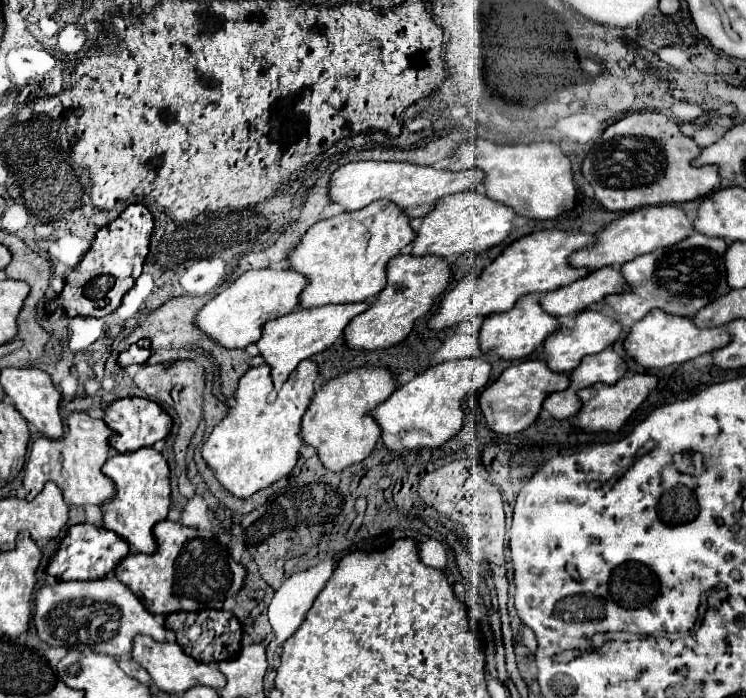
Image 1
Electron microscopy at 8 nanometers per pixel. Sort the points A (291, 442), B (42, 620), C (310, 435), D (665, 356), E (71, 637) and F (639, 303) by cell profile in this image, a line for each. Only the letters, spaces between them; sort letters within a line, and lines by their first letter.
A
B E
C
D
F

